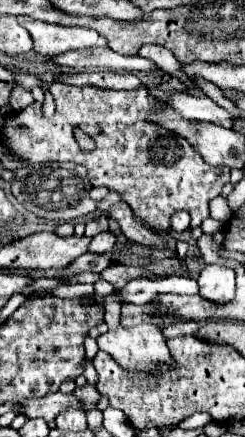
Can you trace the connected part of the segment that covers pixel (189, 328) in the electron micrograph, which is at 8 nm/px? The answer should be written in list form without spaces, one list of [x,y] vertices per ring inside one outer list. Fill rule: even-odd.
[[[185,320],[163,327],[161,331],[166,338],[173,338],[177,336],[194,336],[198,329],[198,322],[194,320]]]

